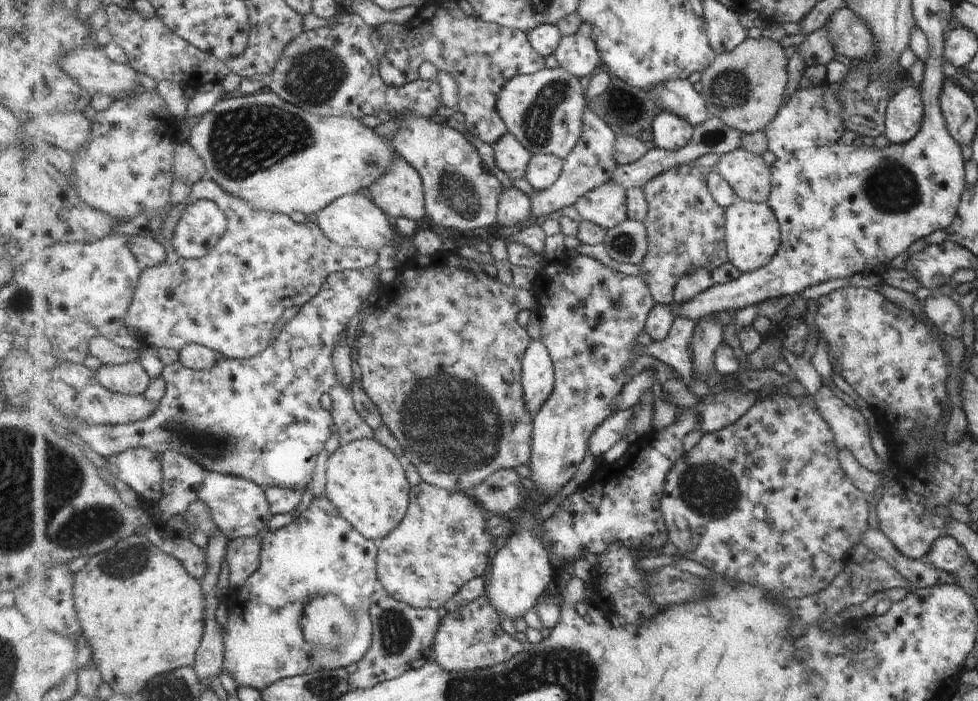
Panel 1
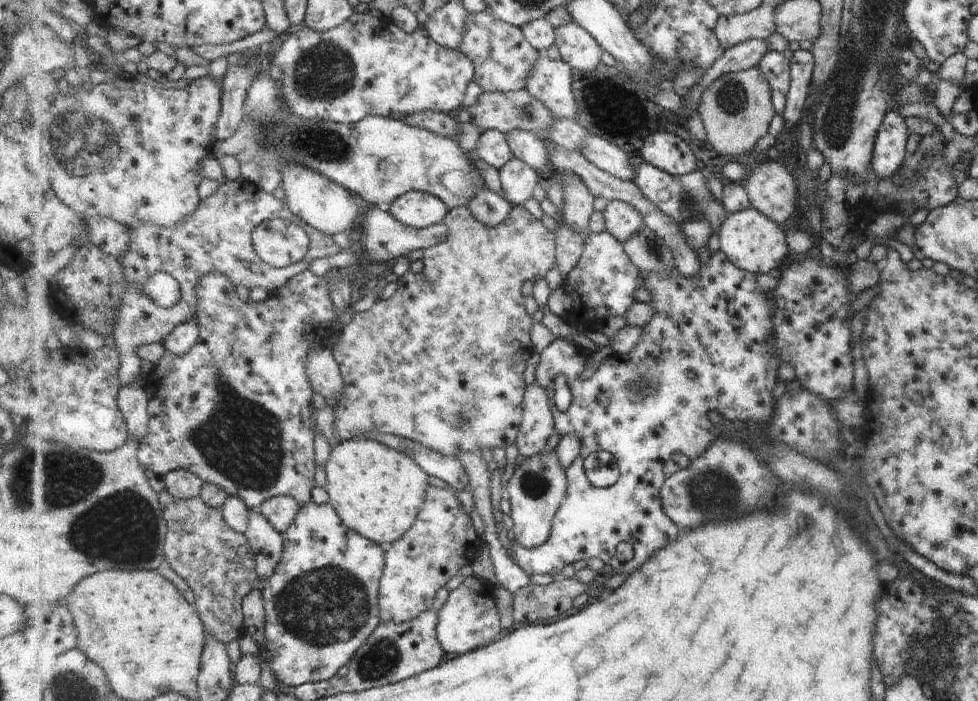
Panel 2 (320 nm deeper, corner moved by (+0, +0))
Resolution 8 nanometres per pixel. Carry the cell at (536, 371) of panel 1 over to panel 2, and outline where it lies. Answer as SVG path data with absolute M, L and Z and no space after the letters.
M533 381L524 395L524 418L516 447L520 455L530 458L547 448L549 438L556 432L553 404L547 390Z

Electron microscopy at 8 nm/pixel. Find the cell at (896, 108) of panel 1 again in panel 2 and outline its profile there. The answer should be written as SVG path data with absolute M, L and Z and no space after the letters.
M895 111L884 114L872 148L871 166L876 179L887 179L896 174L905 158L907 139L904 118Z

